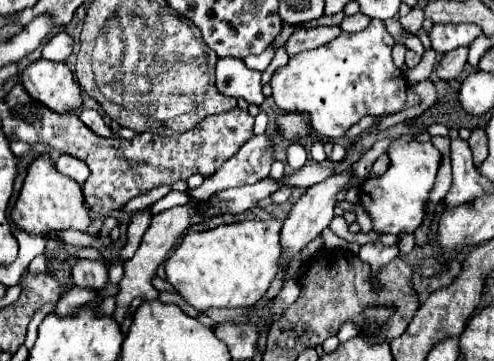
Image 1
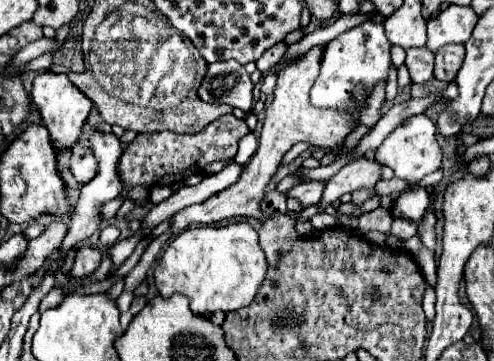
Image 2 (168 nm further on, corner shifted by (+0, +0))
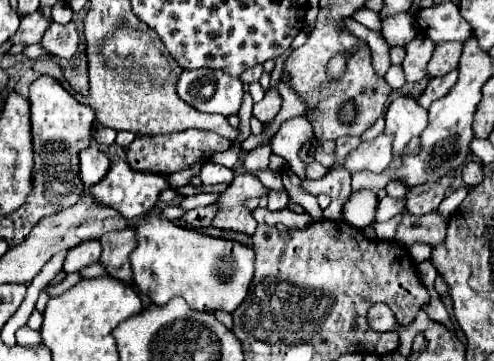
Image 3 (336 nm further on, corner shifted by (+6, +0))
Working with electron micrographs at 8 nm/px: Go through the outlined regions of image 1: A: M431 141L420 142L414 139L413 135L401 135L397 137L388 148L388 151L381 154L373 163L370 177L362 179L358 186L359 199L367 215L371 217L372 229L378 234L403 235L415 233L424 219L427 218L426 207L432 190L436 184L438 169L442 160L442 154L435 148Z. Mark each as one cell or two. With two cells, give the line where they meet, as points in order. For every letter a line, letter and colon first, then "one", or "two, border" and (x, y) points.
A: two, border (387, 152), (389, 162), (385, 171), (378, 176), (370, 177)

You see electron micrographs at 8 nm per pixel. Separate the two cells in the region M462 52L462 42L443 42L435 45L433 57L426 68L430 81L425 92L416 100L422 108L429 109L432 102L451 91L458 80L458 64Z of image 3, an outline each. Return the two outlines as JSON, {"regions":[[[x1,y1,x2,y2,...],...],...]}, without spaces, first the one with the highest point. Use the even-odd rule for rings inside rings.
{"regions":[[[443,42,436,44,433,57,427,64,427,77,445,76,445,74,449,74,452,70,458,69,462,52,462,42]],[[458,69,452,70,449,74,445,74,445,76,429,79,430,81,427,88,425,88,425,92,416,100,417,104,426,109,431,107,432,102,443,98,443,96,446,96,451,91,451,88,453,88,458,80]]]}

